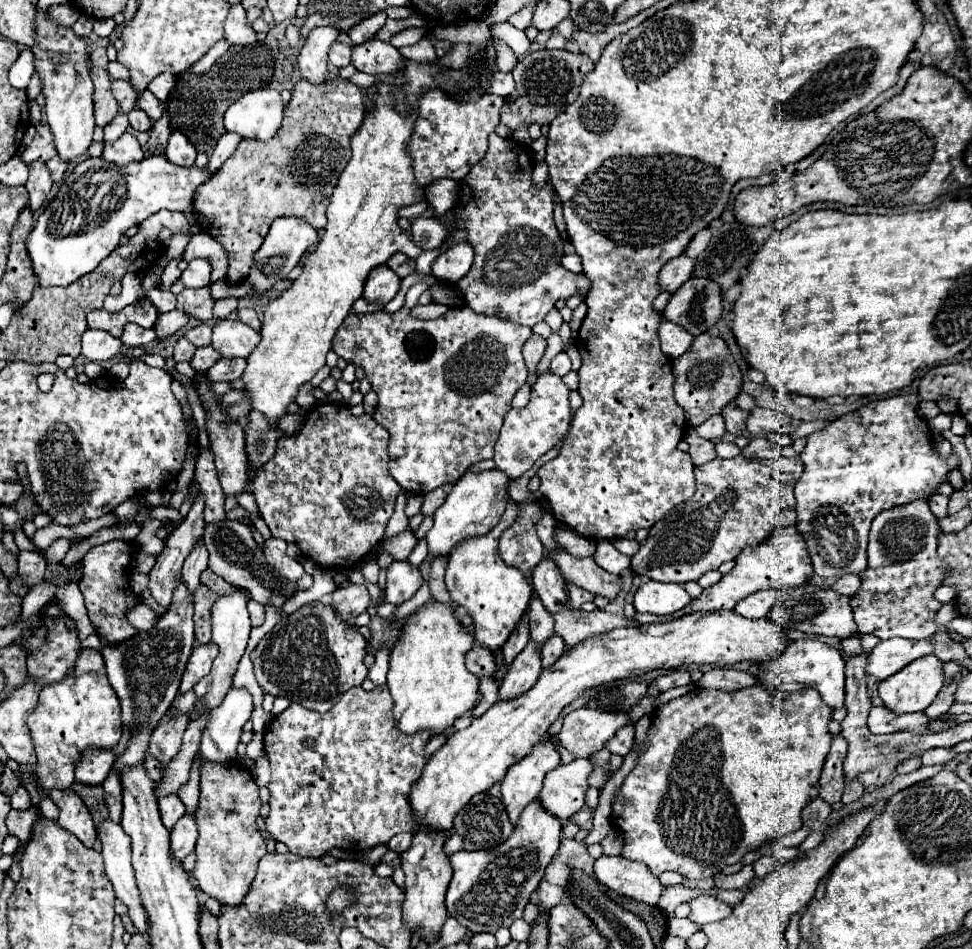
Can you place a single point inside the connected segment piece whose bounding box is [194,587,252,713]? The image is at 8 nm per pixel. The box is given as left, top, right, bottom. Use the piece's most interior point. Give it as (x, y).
(230, 623)

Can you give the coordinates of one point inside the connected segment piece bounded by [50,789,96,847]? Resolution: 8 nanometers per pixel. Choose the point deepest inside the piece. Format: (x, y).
(74, 817)

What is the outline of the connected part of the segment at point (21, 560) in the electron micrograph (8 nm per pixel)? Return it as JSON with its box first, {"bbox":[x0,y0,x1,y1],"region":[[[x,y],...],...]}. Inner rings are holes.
{"bbox":[18,551,46,585],"region":[[[20,551],[18,553],[18,575],[24,579],[26,585],[36,585],[44,579],[46,561],[36,551]]]}

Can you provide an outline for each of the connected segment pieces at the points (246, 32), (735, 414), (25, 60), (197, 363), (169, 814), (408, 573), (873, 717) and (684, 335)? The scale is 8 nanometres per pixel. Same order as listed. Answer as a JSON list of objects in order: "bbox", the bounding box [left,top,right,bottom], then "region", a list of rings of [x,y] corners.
[{"bbox":[224,3,256,45],"region":[[[242,3],[230,7],[230,13],[224,23],[224,31],[226,31],[226,39],[232,45],[252,45],[256,41],[256,31],[246,25],[246,9],[242,7]]]},{"bbox":[720,405,748,435],"region":[[[726,405],[720,415],[724,417],[724,423],[726,423],[726,431],[732,433],[732,435],[746,435],[746,417],[748,417],[748,411],[736,407],[736,405]]]},{"bbox":[8,49,34,89],"region":[[[22,49],[22,51],[20,51],[20,57],[16,59],[16,63],[12,65],[12,69],[10,69],[10,73],[8,73],[12,87],[16,87],[16,89],[26,89],[32,73],[34,73],[32,53],[30,53],[28,49]]]},{"bbox":[190,345,222,371],"region":[[[206,345],[206,347],[198,347],[190,365],[192,369],[196,371],[208,371],[218,359],[222,359],[222,355],[212,347],[212,345]]]},{"bbox":[158,793,186,829],"region":[[[176,793],[158,797],[158,807],[160,807],[160,817],[162,817],[162,821],[164,821],[164,825],[168,829],[172,829],[174,823],[186,813],[184,811],[184,803],[180,801],[180,797]]]},{"bbox":[384,561,422,605],"region":[[[394,561],[388,567],[384,603],[402,605],[420,589],[420,585],[422,585],[422,575],[418,569],[410,567],[410,563],[406,561]]]},{"bbox":[868,707,928,735],"region":[[[872,707],[868,715],[868,729],[876,735],[894,733],[894,731],[910,731],[910,733],[922,733],[928,731],[928,719],[926,715],[894,715],[892,711],[886,711],[886,707]]]},{"bbox":[658,321,694,359],"region":[[[662,321],[658,329],[658,339],[660,339],[662,353],[670,359],[676,359],[688,349],[694,337],[688,331],[682,331],[682,327],[676,327],[670,321]]]}]

